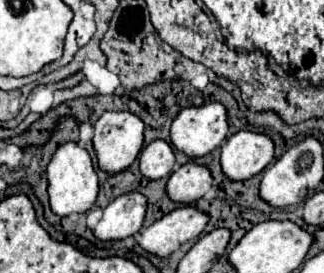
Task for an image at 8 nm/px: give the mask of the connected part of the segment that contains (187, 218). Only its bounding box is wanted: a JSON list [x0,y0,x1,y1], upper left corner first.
[137,205,209,257]

